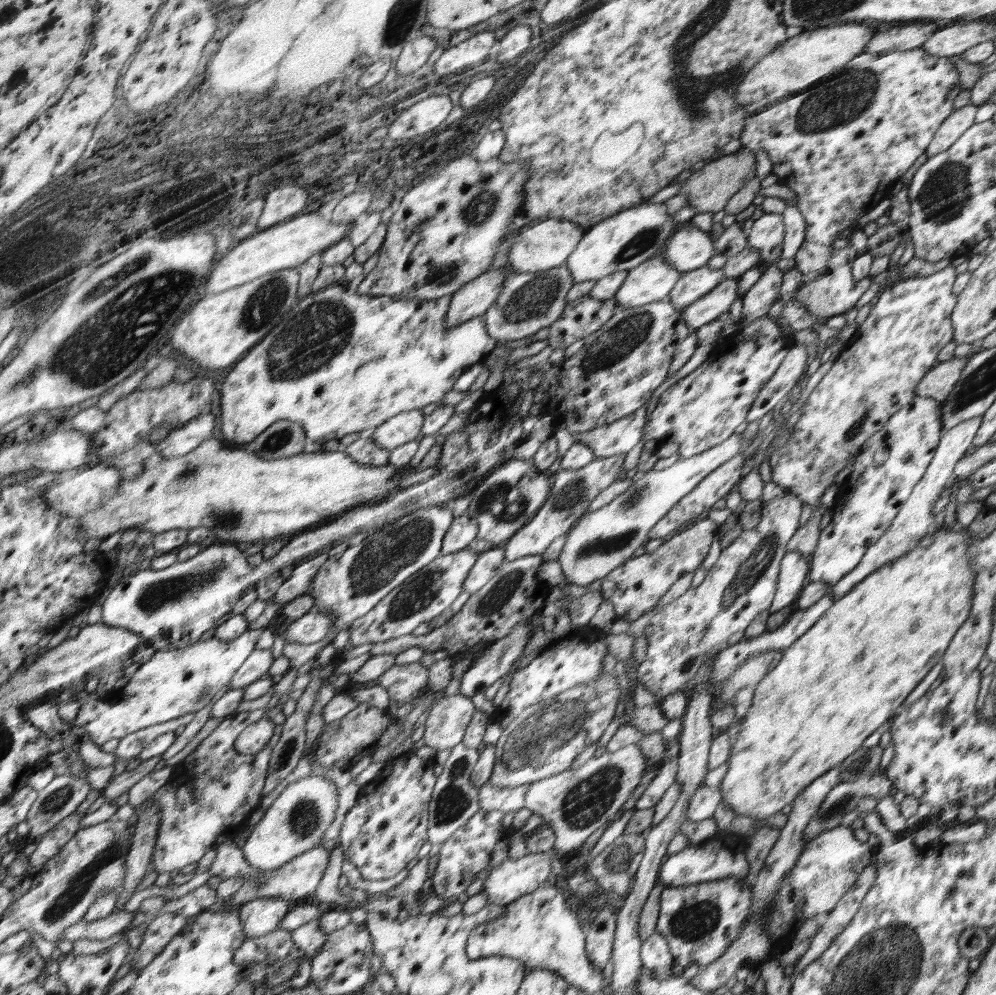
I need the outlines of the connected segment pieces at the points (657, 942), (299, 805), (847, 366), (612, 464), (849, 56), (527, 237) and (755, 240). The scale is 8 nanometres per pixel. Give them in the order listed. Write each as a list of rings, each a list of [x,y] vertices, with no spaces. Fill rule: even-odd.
[[[654,931],[652,935],[642,941],[640,947],[642,965],[652,969],[656,977],[672,974],[672,968],[676,964],[674,956],[670,954],[669,944],[664,936]]]
[[[314,773],[286,786],[282,794],[265,811],[247,839],[243,850],[249,865],[259,872],[270,872],[294,861],[300,854],[318,847],[322,834],[334,820],[336,804],[336,785],[324,779],[322,775]]]
[[[949,265],[944,270],[924,278],[899,280],[888,286],[885,292],[881,292],[880,299],[872,307],[868,318],[856,328],[854,334],[840,349],[832,368],[800,408],[802,414],[792,428],[794,432],[788,444],[778,448],[771,455],[769,465],[772,482],[787,487],[803,500],[803,504],[814,504],[816,500],[822,498],[824,488],[834,480],[834,476],[856,456],[840,452],[862,450],[866,442],[884,428],[894,414],[916,398],[917,388],[923,381],[924,374],[930,372],[930,368],[936,362],[936,356],[939,356],[952,340],[950,314],[953,314],[952,308],[957,306],[952,296],[954,278],[956,278],[954,266]]]
[[[616,454],[608,458],[595,458],[579,469],[560,470],[551,475],[551,487],[548,499],[536,512],[531,522],[525,524],[503,544],[504,558],[506,561],[516,561],[519,558],[527,557],[528,555],[542,553],[548,550],[551,542],[554,542],[558,536],[564,536],[571,532],[571,529],[580,522],[588,513],[587,505],[608,486],[612,486],[618,481],[618,472],[622,468],[624,456]]]
[[[850,23],[810,32],[803,31],[750,68],[750,72],[744,76],[736,90],[736,101],[744,107],[748,116],[762,113],[769,105],[806,91],[811,84],[824,78],[835,68],[856,58],[867,48],[877,32],[874,26],[868,28],[864,24]]]
[[[564,219],[540,220],[540,224],[534,224],[534,228],[523,228],[515,234],[516,242],[510,248],[508,266],[518,273],[539,272],[560,267],[566,263],[570,254],[582,241],[585,231],[579,223]]]
[[[764,213],[754,221],[747,239],[748,248],[756,248],[761,255],[760,266],[777,267],[784,241],[784,222],[781,214]]]

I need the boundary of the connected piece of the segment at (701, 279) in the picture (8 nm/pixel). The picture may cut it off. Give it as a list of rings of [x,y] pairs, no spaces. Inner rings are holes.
[[[705,265],[696,270],[682,274],[679,282],[671,291],[671,302],[676,309],[682,309],[690,306],[696,300],[709,294],[715,286],[724,281],[723,268],[710,268]]]

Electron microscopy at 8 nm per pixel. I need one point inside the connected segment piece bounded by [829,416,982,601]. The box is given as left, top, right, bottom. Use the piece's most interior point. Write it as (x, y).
(911, 524)

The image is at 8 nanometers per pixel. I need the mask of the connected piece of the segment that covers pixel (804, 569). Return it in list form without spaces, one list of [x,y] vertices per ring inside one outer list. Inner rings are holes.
[[[788,552],[783,557],[782,567],[779,569],[778,592],[772,601],[770,614],[795,603],[802,588],[808,583],[808,573],[811,569],[810,556],[800,552]]]

